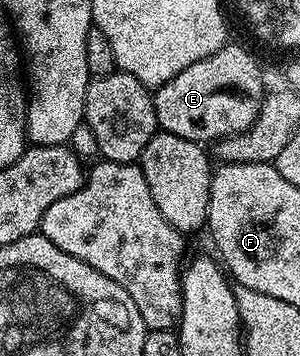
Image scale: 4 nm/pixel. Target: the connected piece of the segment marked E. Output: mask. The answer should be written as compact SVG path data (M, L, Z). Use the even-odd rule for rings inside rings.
M228 42L221 50L209 54L209 58L185 66L177 78L169 78L169 82L154 89L153 95L162 131L177 134L177 138L214 142L253 126L265 99L263 72L241 45Z

